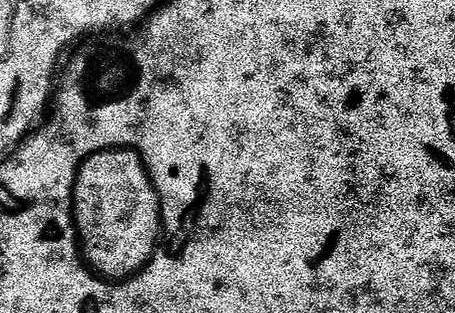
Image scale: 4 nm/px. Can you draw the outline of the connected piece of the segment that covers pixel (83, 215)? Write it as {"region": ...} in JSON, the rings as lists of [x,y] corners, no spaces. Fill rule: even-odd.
{"region":[[[132,149],[96,152],[80,165],[73,213],[82,255],[99,276],[125,280],[140,272],[157,250],[163,222],[160,197],[144,161]]]}

